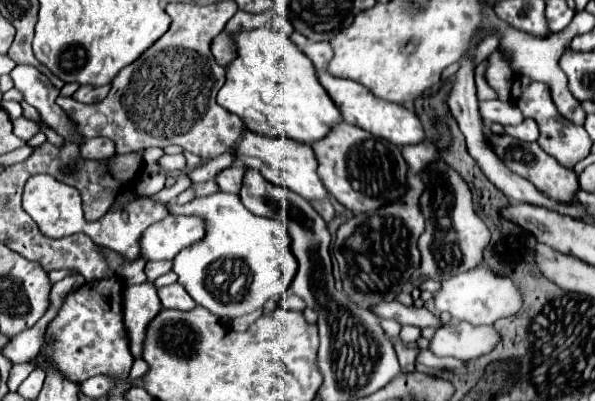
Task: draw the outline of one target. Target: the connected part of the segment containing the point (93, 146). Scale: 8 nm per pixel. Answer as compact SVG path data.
M95 137L95 139L87 139L81 145L81 157L85 159L109 159L115 155L115 145L109 139L103 137Z

